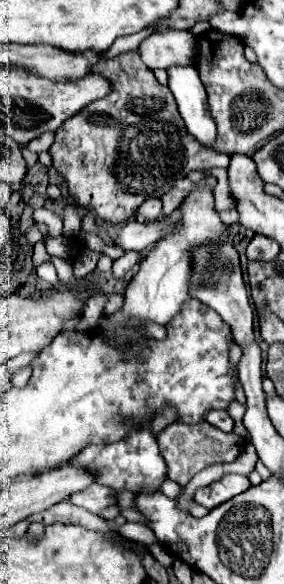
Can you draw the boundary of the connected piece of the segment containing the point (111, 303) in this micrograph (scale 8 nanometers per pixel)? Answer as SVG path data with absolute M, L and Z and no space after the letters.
M114 293L114 295L108 295L108 303L104 307L104 315L110 317L119 311L124 303L124 295L119 293Z

